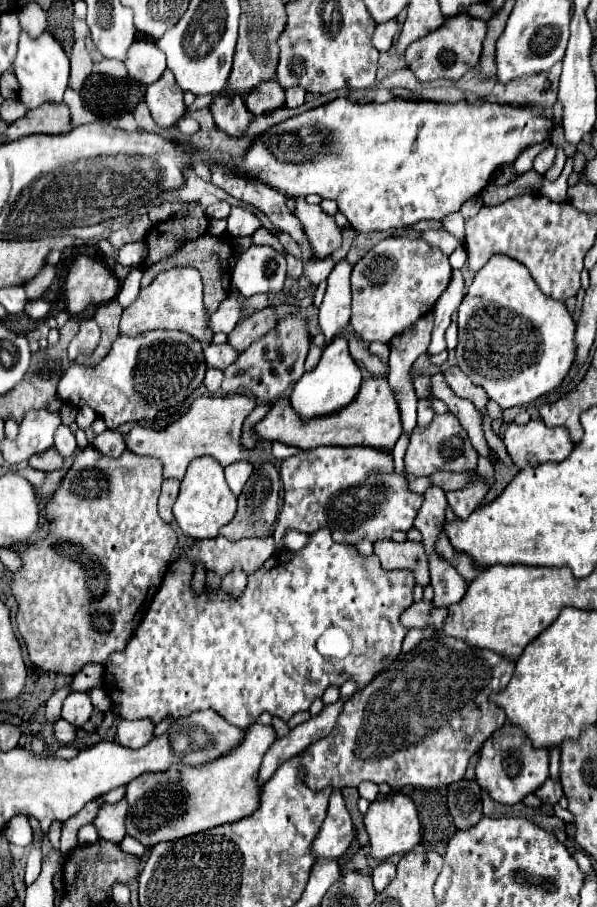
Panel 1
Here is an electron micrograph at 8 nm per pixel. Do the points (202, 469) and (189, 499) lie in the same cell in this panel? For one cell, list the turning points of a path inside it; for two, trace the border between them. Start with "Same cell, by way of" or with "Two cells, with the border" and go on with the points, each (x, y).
Same cell, by way of (196, 485)

